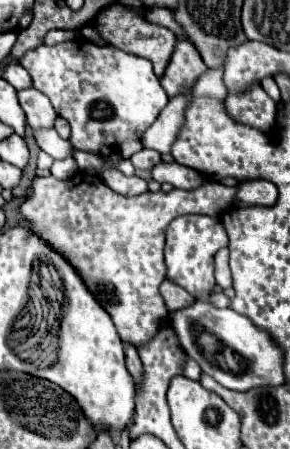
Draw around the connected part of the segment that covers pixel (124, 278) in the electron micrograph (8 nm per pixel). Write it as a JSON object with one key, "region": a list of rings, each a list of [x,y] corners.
{"region":[[[78,171],[68,181],[52,175],[34,177],[30,193],[20,205],[20,215],[28,221],[34,235],[42,237],[58,255],[68,259],[88,291],[112,317],[120,339],[138,347],[156,333],[158,323],[168,315],[158,291],[166,277],[164,231],[168,223],[190,213],[218,217],[232,207],[234,195],[236,187],[208,181],[190,191],[146,191],[136,197],[124,197],[112,191],[100,175]]]}

